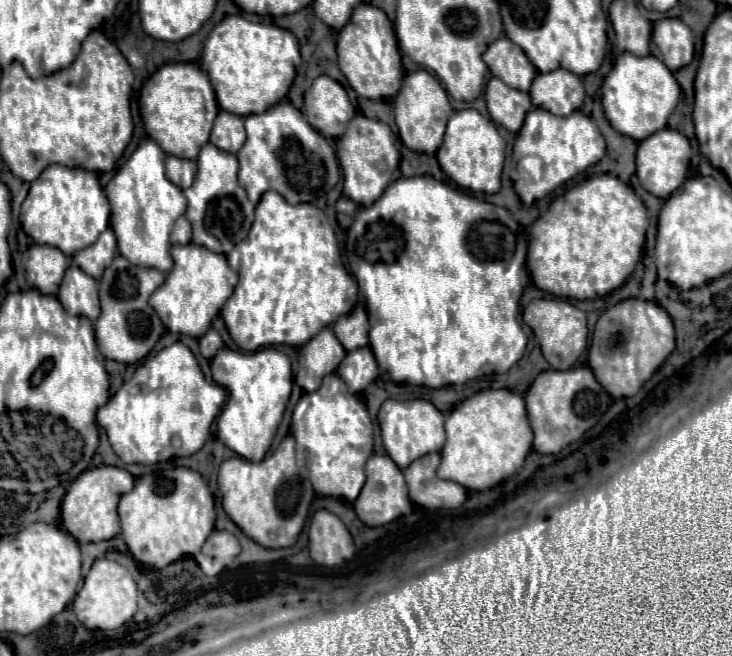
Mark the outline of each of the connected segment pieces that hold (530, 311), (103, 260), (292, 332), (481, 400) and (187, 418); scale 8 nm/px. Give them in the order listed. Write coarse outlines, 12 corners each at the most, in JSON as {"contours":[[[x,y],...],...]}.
{"contours":[[[532,299],[524,323],[554,369],[586,347],[586,313],[568,301]],[[106,229],[96,243],[78,251],[74,263],[94,279],[116,255],[116,237]],[[266,191],[227,254],[244,351],[300,347],[358,285],[312,203]],[[486,389],[446,415],[440,479],[486,491],[524,465],[522,395]],[[178,341],[100,407],[124,463],[200,451],[226,391]]]}

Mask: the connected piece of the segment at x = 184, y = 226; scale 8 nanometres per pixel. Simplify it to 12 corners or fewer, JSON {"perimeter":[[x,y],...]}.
{"perimeter":[[186,217],[176,219],[172,227],[172,243],[190,243],[190,231]]}

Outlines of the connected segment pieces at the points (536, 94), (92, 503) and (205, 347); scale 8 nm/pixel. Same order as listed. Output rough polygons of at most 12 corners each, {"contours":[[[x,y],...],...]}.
{"contours":[[[572,71],[540,73],[530,99],[554,115],[582,107],[584,85]],[[110,465],[84,471],[62,501],[78,541],[120,533],[120,495],[134,477]],[[214,329],[200,337],[200,353],[212,359],[222,347]]]}

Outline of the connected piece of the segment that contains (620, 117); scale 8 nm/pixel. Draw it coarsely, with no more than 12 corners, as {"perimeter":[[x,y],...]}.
{"perimeter":[[618,55],[600,91],[618,133],[664,129],[680,97],[652,55]]}

